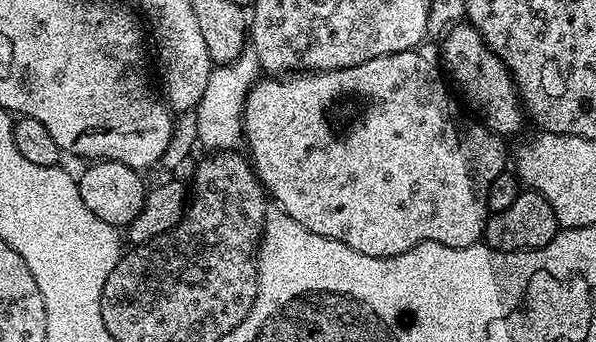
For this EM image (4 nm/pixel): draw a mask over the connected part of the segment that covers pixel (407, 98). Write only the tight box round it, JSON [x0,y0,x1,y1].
[243,49,506,259]

